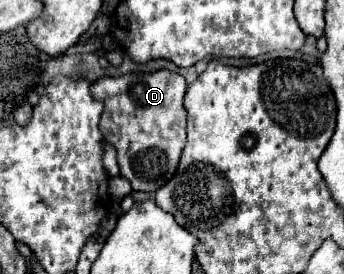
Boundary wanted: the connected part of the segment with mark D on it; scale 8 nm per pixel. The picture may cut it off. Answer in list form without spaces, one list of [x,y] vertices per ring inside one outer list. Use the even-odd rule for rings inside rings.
[[[168,70],[102,78],[92,84],[92,94],[104,100],[100,128],[116,148],[120,176],[132,184],[132,190],[154,194],[174,176],[186,142],[186,110],[182,106],[184,92],[184,78]]]

